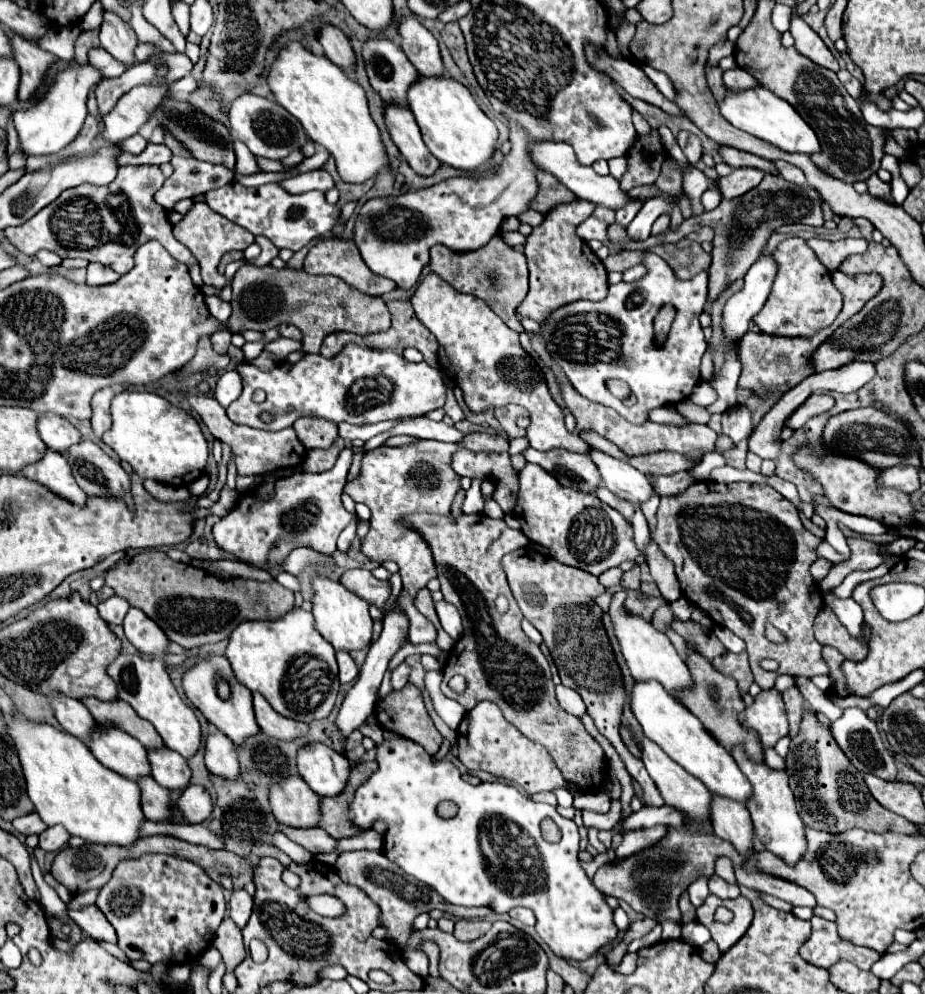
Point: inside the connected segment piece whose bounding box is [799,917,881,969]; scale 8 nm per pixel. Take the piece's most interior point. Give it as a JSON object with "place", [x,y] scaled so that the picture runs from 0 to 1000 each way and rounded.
{"place":[891,954]}

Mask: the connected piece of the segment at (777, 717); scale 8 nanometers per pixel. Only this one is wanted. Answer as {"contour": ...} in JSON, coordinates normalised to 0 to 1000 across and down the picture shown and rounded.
{"contour":[[[840,693],[823,695],[814,709],[803,715],[803,727],[821,735],[825,752],[836,752],[840,743],[851,739],[851,721],[844,697]]]}

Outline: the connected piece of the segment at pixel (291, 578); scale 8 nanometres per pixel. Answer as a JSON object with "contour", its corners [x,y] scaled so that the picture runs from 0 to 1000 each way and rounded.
{"contour":[[[304,574],[304,576],[299,578],[299,585],[302,585],[306,591],[315,593],[315,595],[323,595],[323,593],[325,593],[325,587],[323,587],[323,582],[321,582],[319,578],[310,576],[310,574]]]}

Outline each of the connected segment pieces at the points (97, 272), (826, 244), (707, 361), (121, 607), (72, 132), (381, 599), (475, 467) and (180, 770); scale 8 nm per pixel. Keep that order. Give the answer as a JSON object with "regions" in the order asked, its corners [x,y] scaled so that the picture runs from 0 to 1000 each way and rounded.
{"regions":[[[[96,265],[96,269],[94,269],[94,285],[96,287],[116,287],[126,281],[129,281],[129,277],[109,265]]],[[[875,240],[875,248],[881,253],[885,263],[894,267],[896,273],[905,273],[905,269],[922,255],[933,255],[937,251],[935,240],[909,240],[909,242],[890,242],[890,240]]],[[[764,351],[764,355],[760,357],[760,363],[758,363],[758,381],[766,383],[769,375],[771,375],[771,355],[769,355],[769,351]]],[[[120,601],[116,605],[109,605],[105,613],[107,613],[107,619],[111,621],[111,625],[131,629],[135,623],[135,617],[139,615],[139,607],[133,605],[131,601]]],[[[83,65],[66,71],[57,84],[57,88],[31,110],[21,110],[14,114],[14,126],[21,136],[23,152],[31,156],[57,156],[70,150],[88,132],[90,122],[94,118],[94,96],[109,81],[109,73],[98,65]]],[[[373,574],[369,580],[369,589],[397,605],[399,609],[405,609],[410,615],[416,613],[418,603],[423,601],[423,587],[410,585],[403,580],[401,574]]],[[[492,454],[488,468],[498,480],[507,482],[529,482],[535,488],[533,502],[546,516],[557,512],[559,494],[561,494],[561,478],[552,468],[550,456],[535,454]]],[[[176,752],[161,756],[161,766],[163,766],[163,780],[165,784],[181,792],[181,794],[194,794],[198,796],[204,790],[206,784],[206,774],[202,770],[202,764],[198,764],[194,758]]]]}

